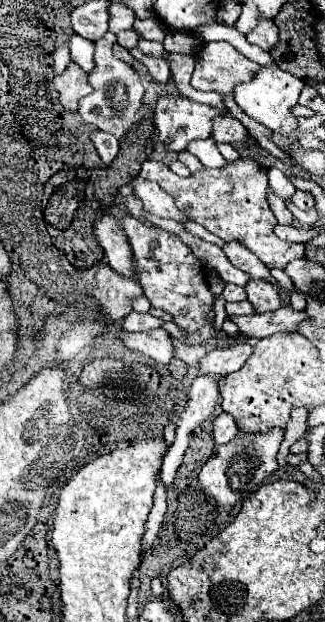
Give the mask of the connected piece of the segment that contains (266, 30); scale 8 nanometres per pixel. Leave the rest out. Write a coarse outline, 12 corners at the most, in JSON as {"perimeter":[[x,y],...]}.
{"perimeter":[[258,17],[256,27],[246,35],[264,51],[276,45],[274,21]]}

